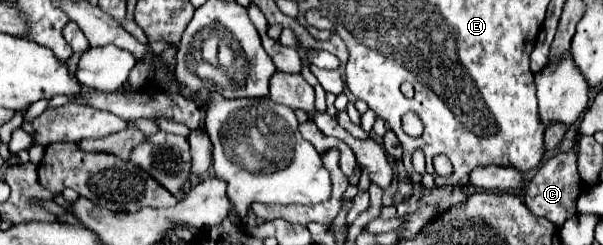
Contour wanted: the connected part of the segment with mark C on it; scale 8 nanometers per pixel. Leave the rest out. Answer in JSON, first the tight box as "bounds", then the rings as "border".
{"bounds":[524,149,580,227],"border":[[[576,149],[568,151],[568,153],[558,153],[556,157],[548,159],[538,173],[532,177],[532,181],[526,187],[526,195],[524,195],[524,203],[530,209],[532,215],[536,217],[546,217],[552,223],[558,223],[558,227],[576,213],[576,197],[580,193],[580,175],[576,171]]]}

